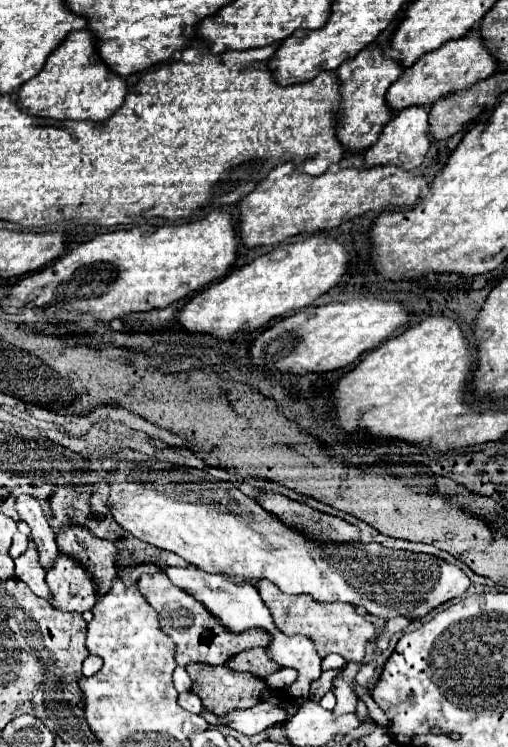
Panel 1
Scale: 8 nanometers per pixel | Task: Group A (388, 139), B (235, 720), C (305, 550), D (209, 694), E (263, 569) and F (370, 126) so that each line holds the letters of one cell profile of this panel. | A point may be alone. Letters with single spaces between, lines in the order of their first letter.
A
B
C E
D
F

